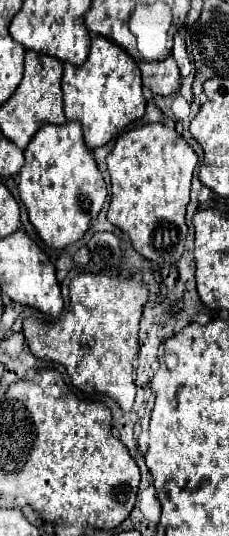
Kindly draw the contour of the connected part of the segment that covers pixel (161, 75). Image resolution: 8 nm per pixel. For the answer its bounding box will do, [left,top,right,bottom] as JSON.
[138,57,180,95]

